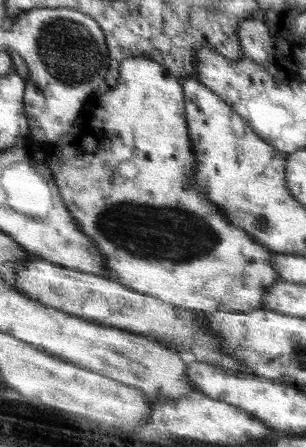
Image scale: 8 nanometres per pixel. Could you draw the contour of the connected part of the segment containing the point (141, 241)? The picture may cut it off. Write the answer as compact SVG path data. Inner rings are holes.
M145 57L125 59L120 64L120 67L116 83L112 87L108 87L108 89L106 86L103 92L91 96L81 110L79 118L75 120L72 127L62 136L62 139L58 143L51 142L44 147L48 167L69 214L76 220L76 224L92 240L92 243L98 248L101 256L105 259L104 264L106 264L107 272L105 272L104 277L111 281L117 281L125 287L133 289L133 291L155 296L155 298L165 303L195 310L195 312L253 312L253 310L261 310L267 288L271 288L277 282L283 282L281 281L281 277L279 277L279 273L270 265L270 258L275 252L271 251L264 244L253 240L244 230L230 224L224 217L224 214L206 199L206 194L192 183L194 170L198 162L194 158L194 148L190 143L188 135L183 85L162 64ZM85 133L92 134L93 138L97 140L96 151L86 152L81 147L81 136ZM221 275L239 275L241 276L241 281L245 282L243 284L237 282L235 290L229 290L225 294L225 300L221 304L217 304L215 300L209 300L209 298L191 298L193 294L199 294L209 280L213 280L213 278Z

